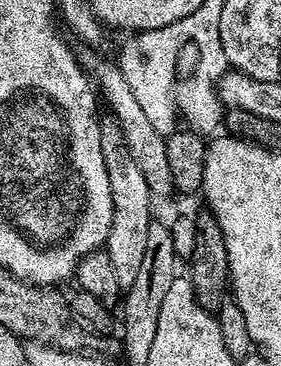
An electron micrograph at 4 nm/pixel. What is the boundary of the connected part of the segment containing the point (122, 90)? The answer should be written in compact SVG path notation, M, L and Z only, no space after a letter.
M97 61L93 65L93 69L91 68L91 73L100 89L102 98L104 100L106 98L111 107L112 116L116 117L117 122L121 124L121 130L127 139L127 147L131 151L131 159L135 159L139 171L143 171L143 177L147 179L150 193L157 199L167 196L169 192L172 194L175 188L171 164L167 159L167 147L165 146L167 137L151 127L146 112L142 110L142 106L136 100L120 66L114 62L111 64L107 61Z

